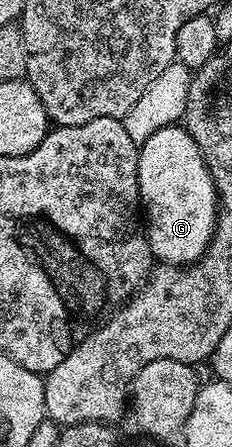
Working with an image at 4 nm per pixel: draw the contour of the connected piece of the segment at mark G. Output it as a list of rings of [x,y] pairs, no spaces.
[[[173,125],[158,129],[144,143],[139,144],[138,189],[142,204],[142,215],[146,220],[146,234],[153,256],[160,263],[173,265],[191,265],[204,256],[216,231],[214,220],[214,192],[216,186],[205,168],[204,158],[197,152],[196,144],[191,142],[183,126]]]

